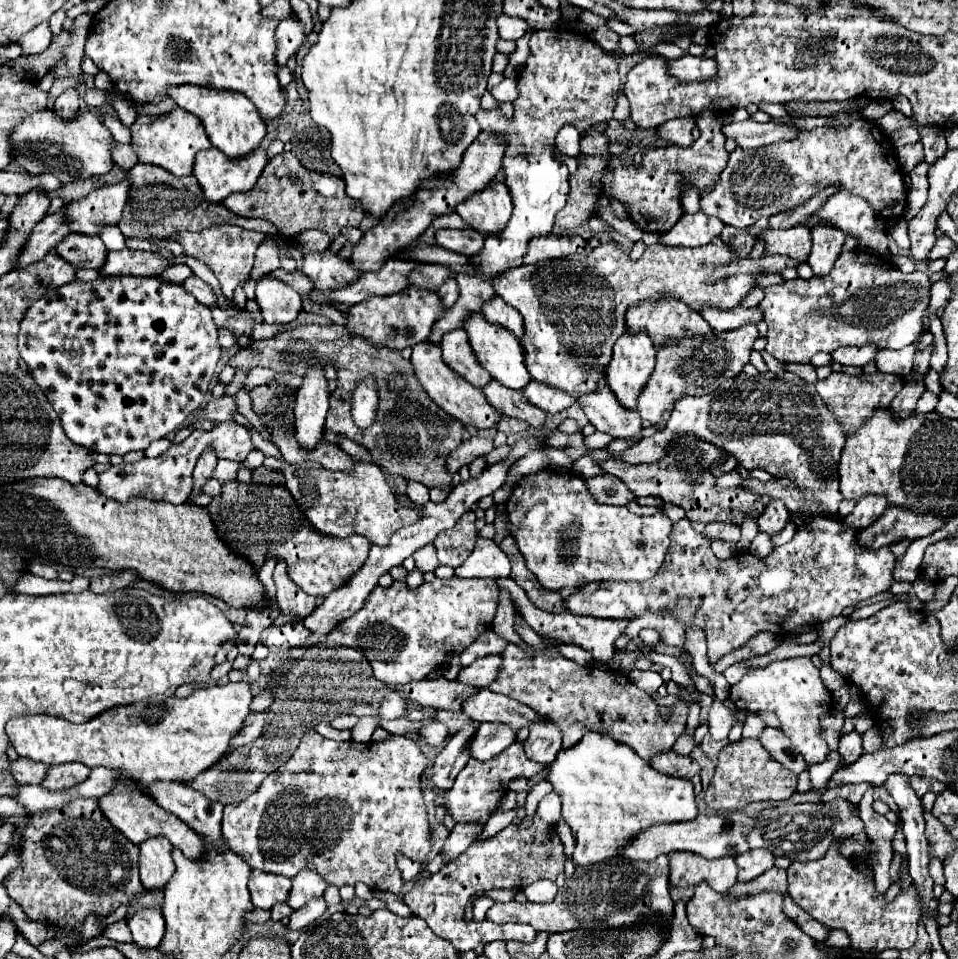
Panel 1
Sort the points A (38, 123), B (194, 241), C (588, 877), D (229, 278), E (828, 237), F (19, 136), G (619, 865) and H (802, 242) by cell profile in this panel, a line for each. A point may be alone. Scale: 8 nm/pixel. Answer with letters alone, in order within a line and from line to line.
A F
B D
C G
E
H

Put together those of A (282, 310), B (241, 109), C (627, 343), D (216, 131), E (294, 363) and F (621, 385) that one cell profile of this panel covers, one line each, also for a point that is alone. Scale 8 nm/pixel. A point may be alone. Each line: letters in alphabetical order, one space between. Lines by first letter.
A
B D
C F
E

